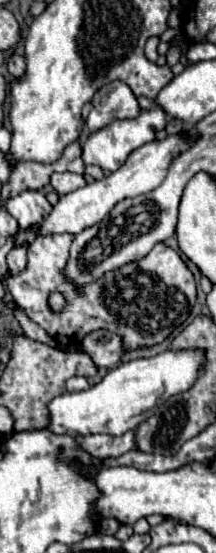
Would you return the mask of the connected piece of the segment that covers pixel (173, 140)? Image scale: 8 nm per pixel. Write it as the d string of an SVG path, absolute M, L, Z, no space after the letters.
M186 129L182 133L168 135L162 141L150 141L150 143L134 149L128 155L128 159L124 161L124 165L118 171L114 171L112 175L108 175L100 181L92 181L86 187L82 187L78 191L72 191L68 195L62 195L58 205L54 205L52 213L42 221L38 231L18 231L16 233L16 245L22 245L22 243L30 245L30 241L34 241L34 237L50 235L50 233L74 233L76 235L76 233L82 233L82 229L86 229L90 225L96 225L98 221L102 221L102 217L106 217L110 213L110 209L118 201L122 201L126 197L138 197L142 193L148 193L148 191L156 189L164 181L166 171L172 165L172 161L182 151L186 151L190 145L194 145L196 141L198 141L198 137L192 135L190 129Z

